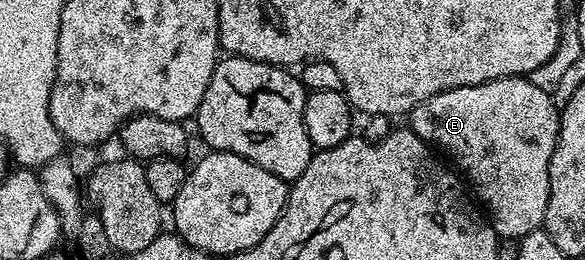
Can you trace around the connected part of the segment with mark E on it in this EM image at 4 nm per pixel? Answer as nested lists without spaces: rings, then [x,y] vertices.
[[[525,77],[496,79],[474,87],[460,87],[439,93],[409,112],[407,122],[424,143],[428,143],[442,156],[450,155],[453,158],[452,166],[464,176],[467,183],[469,178],[468,186],[471,191],[473,186],[472,194],[487,212],[498,240],[520,241],[523,236],[542,230],[549,196],[551,153],[555,153],[561,128],[561,112],[552,94],[537,89]]]

